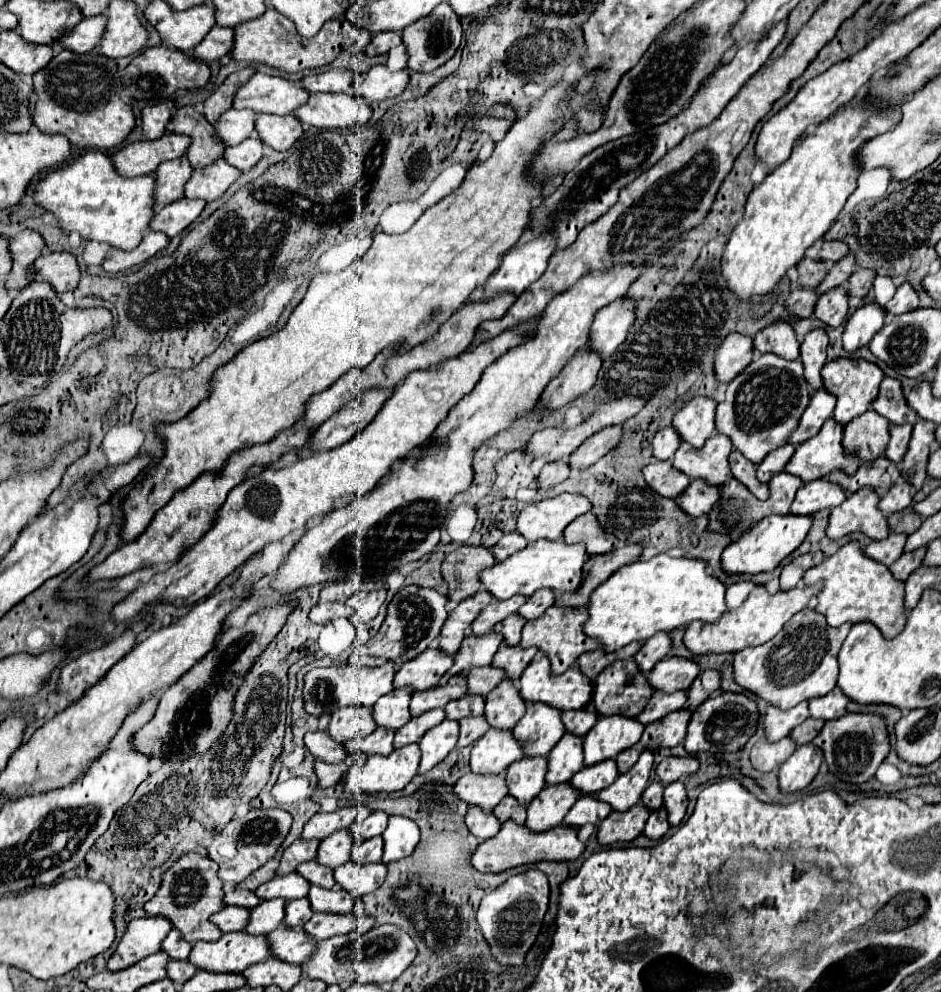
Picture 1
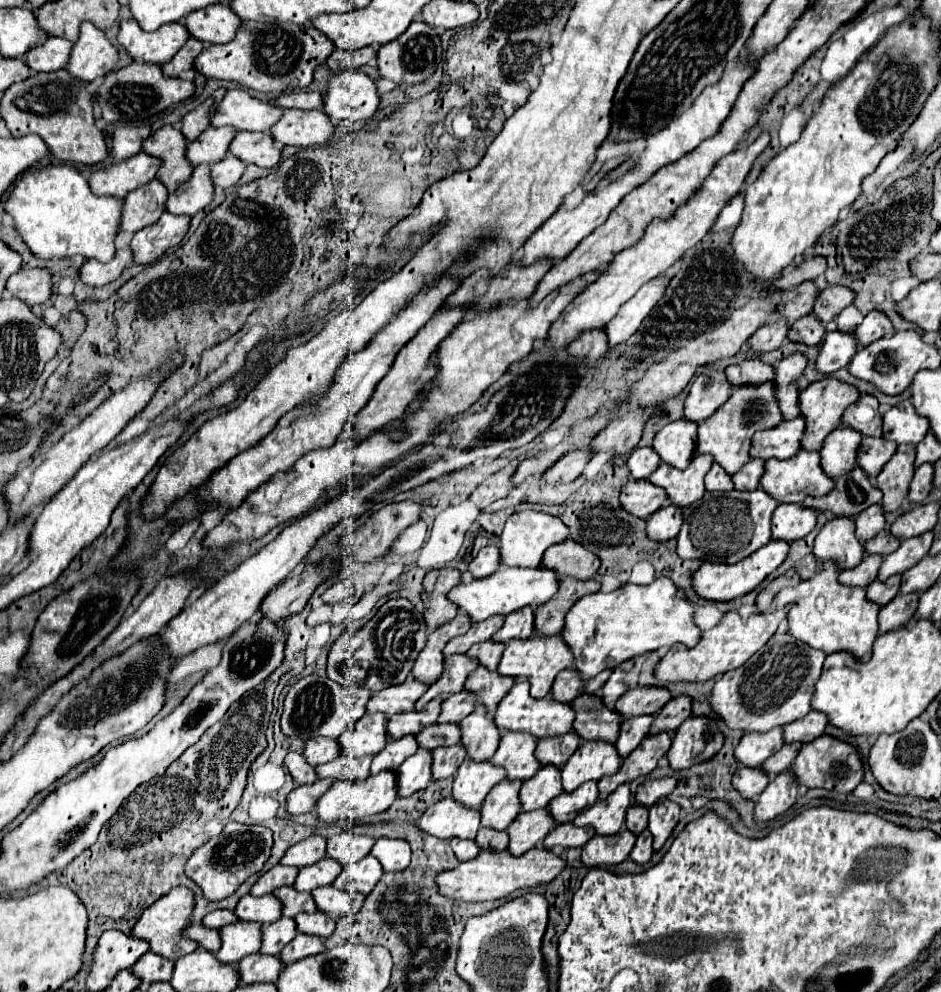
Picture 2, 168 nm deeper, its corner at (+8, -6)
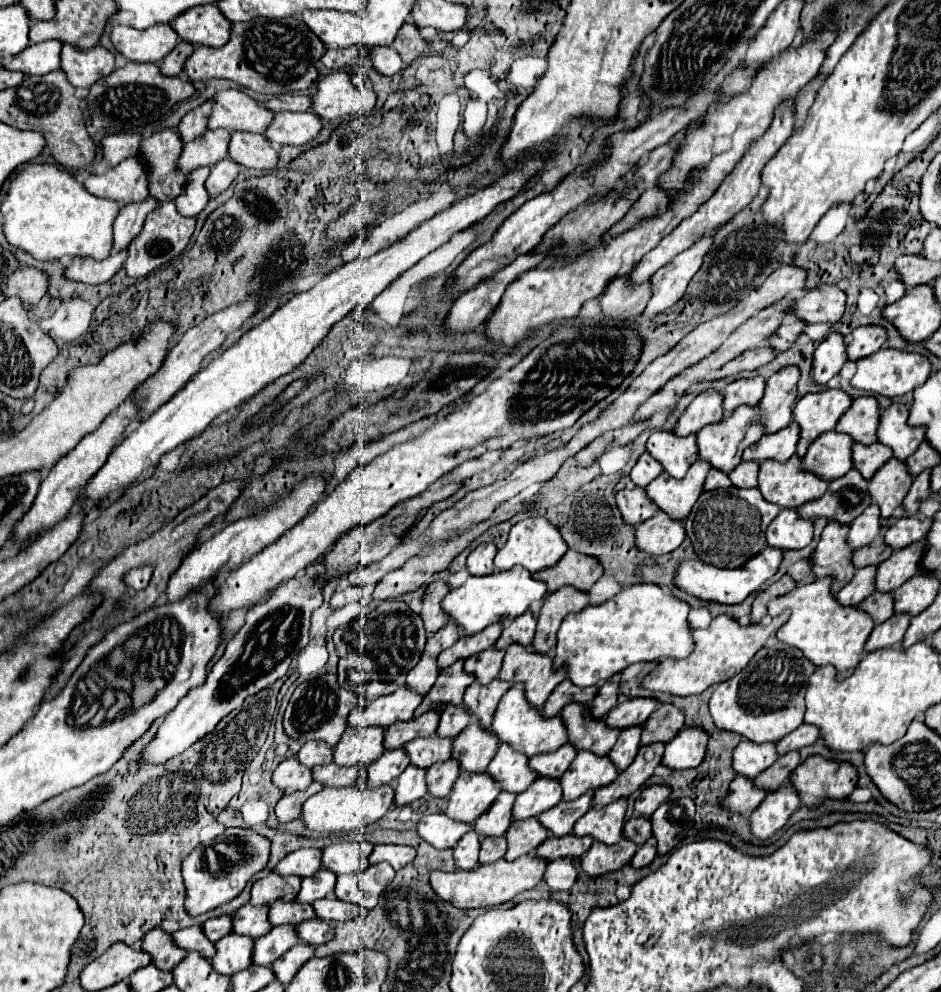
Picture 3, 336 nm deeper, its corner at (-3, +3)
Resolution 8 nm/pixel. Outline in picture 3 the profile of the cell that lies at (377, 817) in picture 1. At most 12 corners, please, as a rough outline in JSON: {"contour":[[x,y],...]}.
{"contour":[[343,840],[323,850],[323,868],[335,874],[369,866],[373,844]]}

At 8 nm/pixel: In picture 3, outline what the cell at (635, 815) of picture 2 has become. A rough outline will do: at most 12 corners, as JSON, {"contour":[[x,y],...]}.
{"contour":[[629,818],[623,836],[645,844],[651,838],[651,820]]}

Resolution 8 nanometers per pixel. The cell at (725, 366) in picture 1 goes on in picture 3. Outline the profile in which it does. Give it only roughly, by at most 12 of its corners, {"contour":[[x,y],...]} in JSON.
{"contour":[[701,392],[679,418],[687,436],[723,420],[723,394]]}

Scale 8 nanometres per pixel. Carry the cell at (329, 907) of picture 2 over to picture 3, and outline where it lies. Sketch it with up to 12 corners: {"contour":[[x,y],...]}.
{"contour":[[325,896],[315,900],[321,920],[343,922],[365,914],[359,904]]}

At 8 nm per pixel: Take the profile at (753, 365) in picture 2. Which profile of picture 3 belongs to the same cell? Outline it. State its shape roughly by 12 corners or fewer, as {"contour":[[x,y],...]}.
{"contour":[[759,374],[723,390],[725,414],[739,404],[759,404],[767,380]]}

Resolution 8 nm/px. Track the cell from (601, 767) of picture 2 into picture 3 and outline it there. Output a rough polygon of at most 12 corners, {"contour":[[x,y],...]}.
{"contour":[[579,750],[561,776],[563,800],[611,784],[619,770],[609,756]]}

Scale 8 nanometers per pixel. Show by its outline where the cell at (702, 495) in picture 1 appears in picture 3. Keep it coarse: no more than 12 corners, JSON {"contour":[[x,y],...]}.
{"contour":[[659,510],[637,526],[637,548],[667,554],[685,538],[685,520]]}

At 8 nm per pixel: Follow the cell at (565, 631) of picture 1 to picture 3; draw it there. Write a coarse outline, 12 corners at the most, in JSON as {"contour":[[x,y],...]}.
{"contour":[[515,642],[499,678],[523,682],[527,700],[543,708],[567,678],[553,656]]}

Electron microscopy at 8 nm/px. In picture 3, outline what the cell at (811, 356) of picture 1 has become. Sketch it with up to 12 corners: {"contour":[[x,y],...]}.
{"contour":[[799,366],[767,380],[759,402],[765,432],[793,422]]}

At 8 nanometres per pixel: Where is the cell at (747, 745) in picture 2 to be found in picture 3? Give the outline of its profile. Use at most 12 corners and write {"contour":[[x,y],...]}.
{"contour":[[741,740],[735,772],[755,778],[779,758],[777,742]]}

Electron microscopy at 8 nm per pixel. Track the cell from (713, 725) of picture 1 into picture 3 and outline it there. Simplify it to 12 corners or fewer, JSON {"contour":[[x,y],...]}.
{"contour":[[685,726],[665,746],[671,770],[695,768],[705,758],[709,736]]}

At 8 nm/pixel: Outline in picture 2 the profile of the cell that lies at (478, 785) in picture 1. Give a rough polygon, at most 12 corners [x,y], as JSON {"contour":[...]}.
{"contour":[[448,797],[416,827],[438,839],[474,839],[480,811]]}

